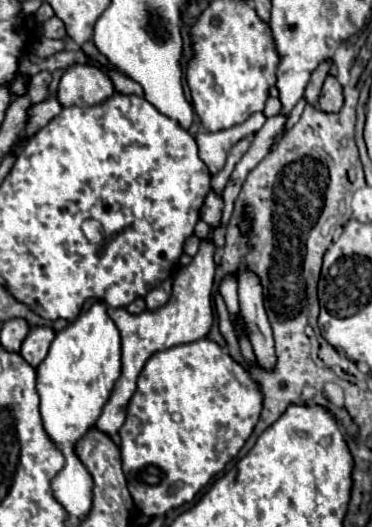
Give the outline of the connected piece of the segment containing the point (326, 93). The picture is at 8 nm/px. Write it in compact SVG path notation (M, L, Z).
M328 75L324 81L324 87L322 87L322 95L320 95L320 109L326 113L336 113L336 111L340 111L342 103L344 103L342 87L336 81L336 77Z

